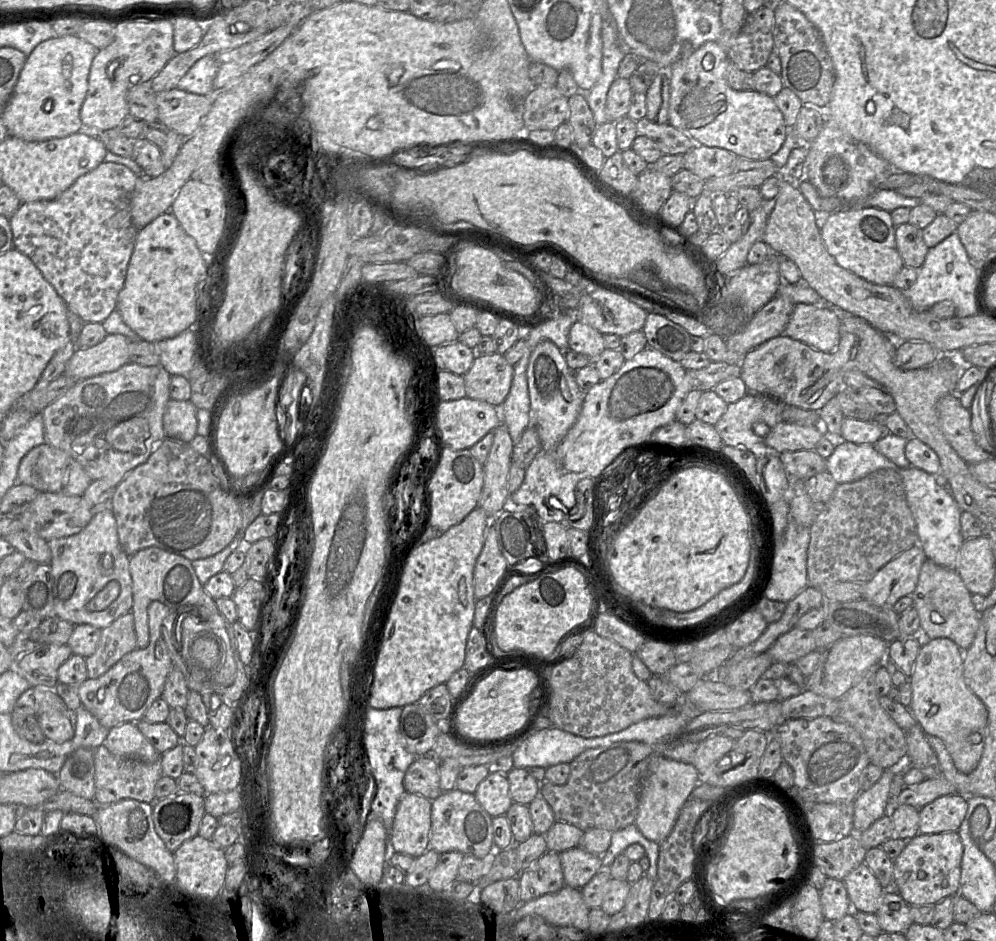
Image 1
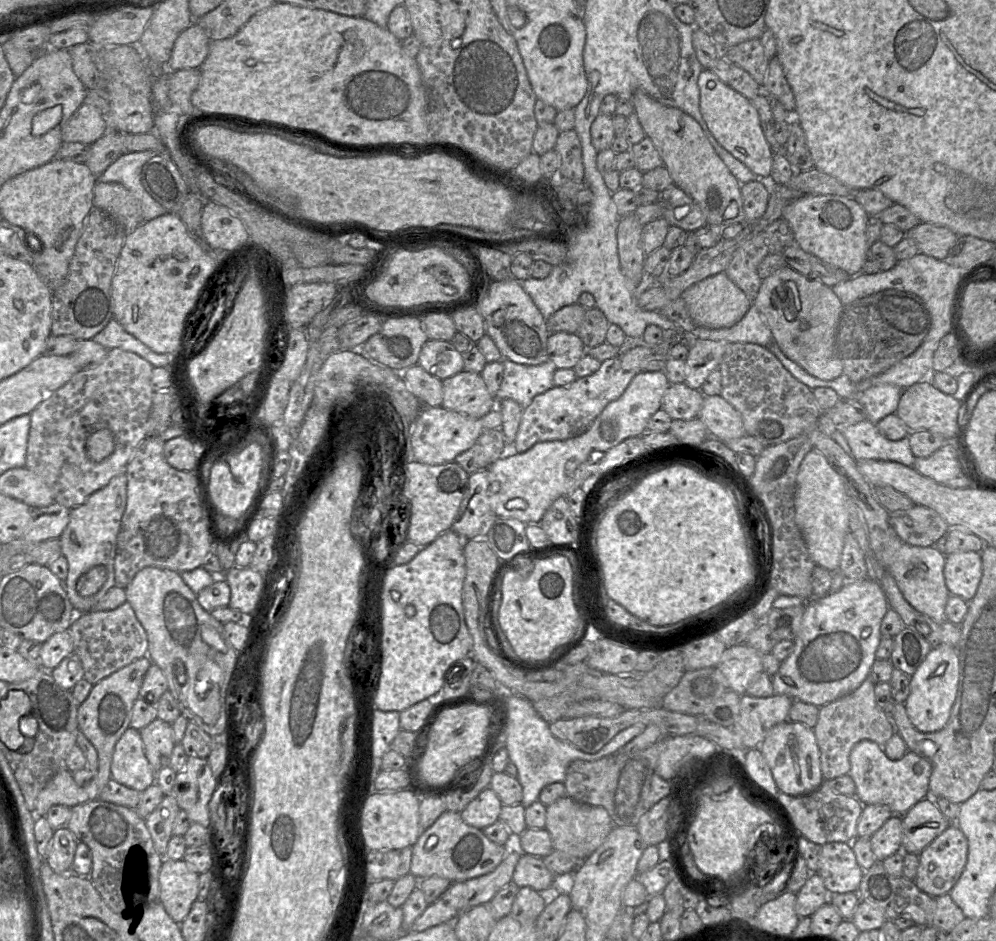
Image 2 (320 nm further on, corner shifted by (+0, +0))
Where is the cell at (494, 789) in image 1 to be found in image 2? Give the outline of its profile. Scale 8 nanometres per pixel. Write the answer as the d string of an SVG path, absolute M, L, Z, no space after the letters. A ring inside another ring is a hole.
M487 787L460 814L465 823L483 830L499 819L502 806L497 794Z

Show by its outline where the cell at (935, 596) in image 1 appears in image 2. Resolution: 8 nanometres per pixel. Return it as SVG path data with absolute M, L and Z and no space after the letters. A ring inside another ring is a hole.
M895 533L889 538L882 552L882 566L895 579L906 601L936 623L947 621L945 607L951 595L944 579L945 560L946 555L934 546L913 546L903 542Z

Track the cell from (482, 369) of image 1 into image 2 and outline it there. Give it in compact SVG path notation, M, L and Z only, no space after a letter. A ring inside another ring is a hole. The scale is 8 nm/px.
M461 371L442 380L442 407L472 418L480 418L497 406L479 373Z

